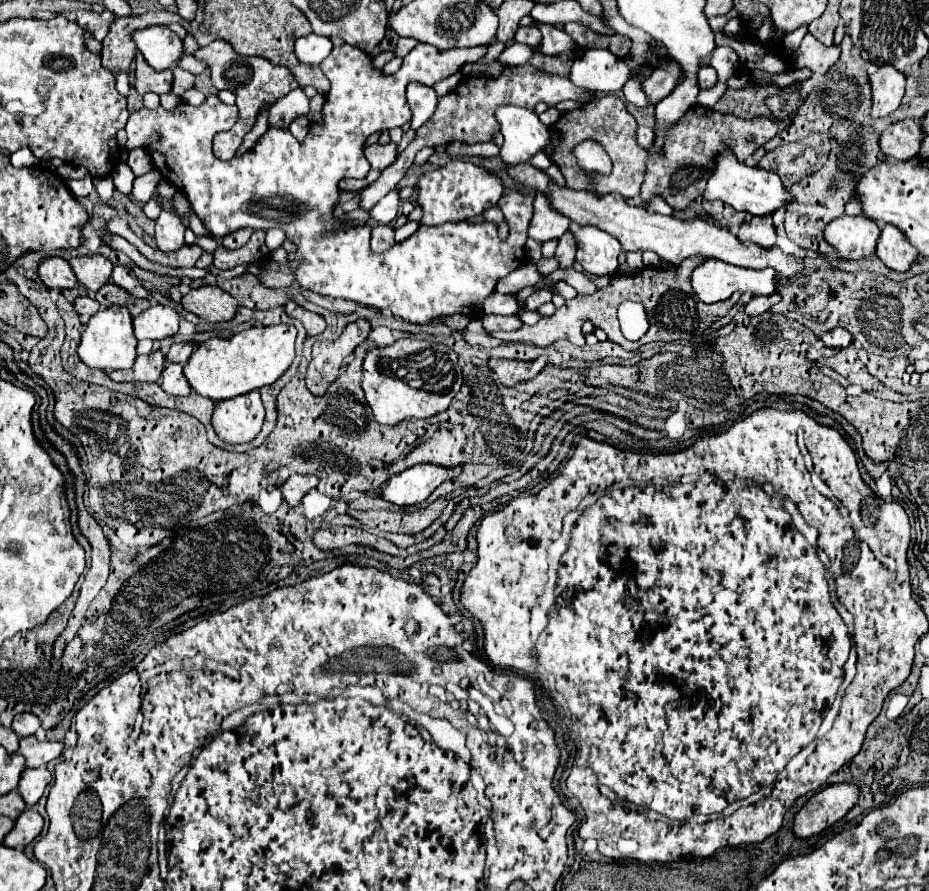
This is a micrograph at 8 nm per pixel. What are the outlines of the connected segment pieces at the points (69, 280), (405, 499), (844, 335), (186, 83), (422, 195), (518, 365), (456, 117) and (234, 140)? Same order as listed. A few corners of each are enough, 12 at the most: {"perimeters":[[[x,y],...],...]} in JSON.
{"perimeters":[[[41,262],[39,278],[49,290],[77,286],[69,262]],[[419,464],[391,476],[381,498],[415,506],[461,472]],[[835,328],[821,336],[829,348],[843,350],[851,344],[845,328]],[[173,68],[173,92],[181,96],[193,88],[195,76]],[[451,160],[423,172],[421,226],[469,220],[503,194],[497,176]],[[489,360],[501,384],[533,380],[547,360]],[[531,64],[495,80],[463,78],[379,180],[359,192],[371,210],[425,146],[489,142],[495,108],[589,102],[595,94]],[[215,40],[195,58],[217,90],[237,96],[237,122],[213,152],[231,160],[257,112],[299,88],[285,66]]]}

